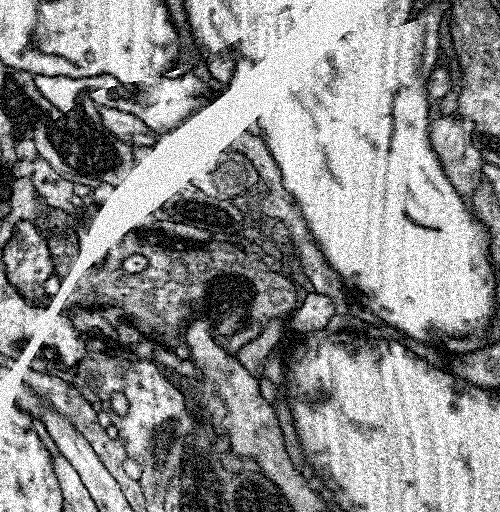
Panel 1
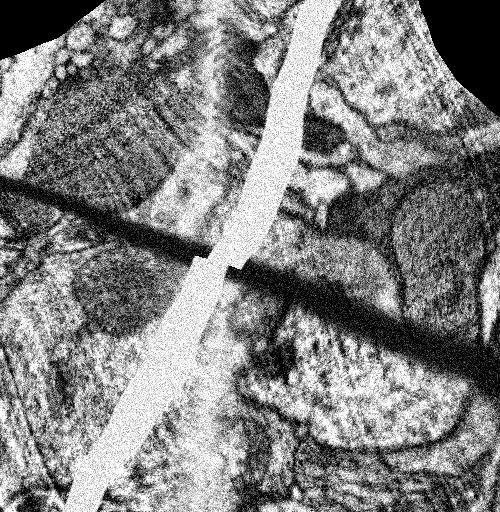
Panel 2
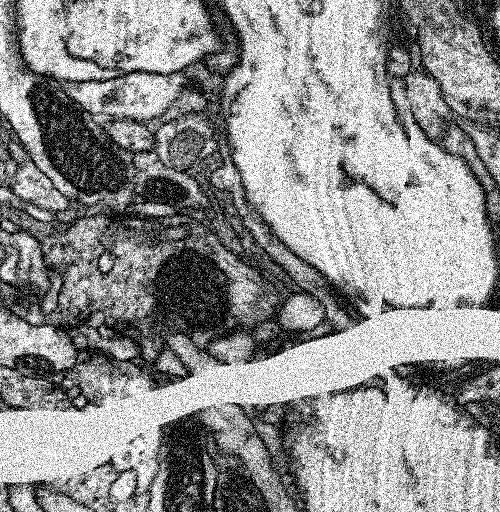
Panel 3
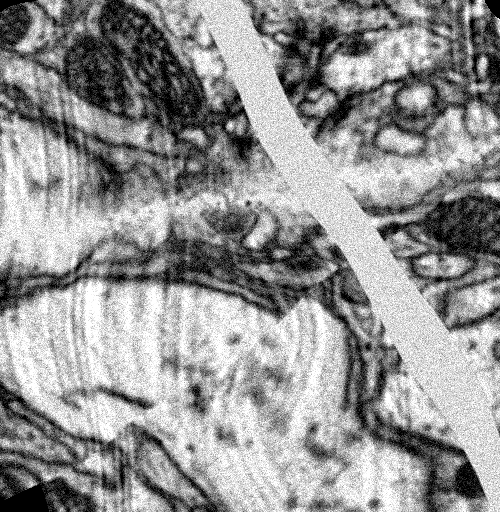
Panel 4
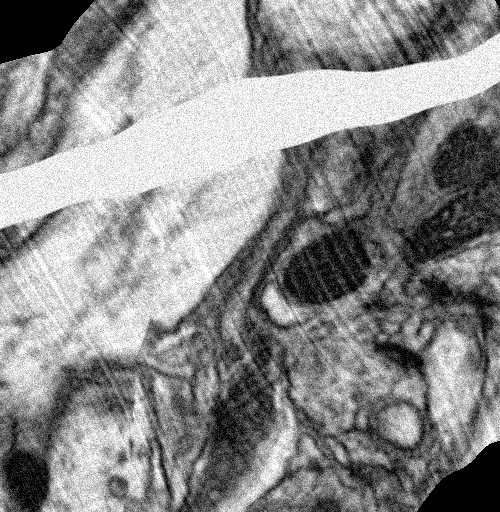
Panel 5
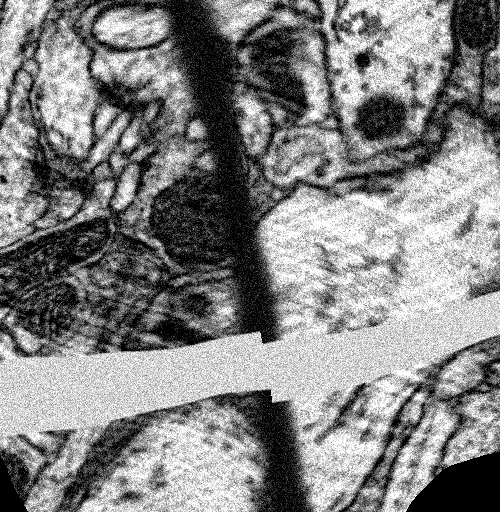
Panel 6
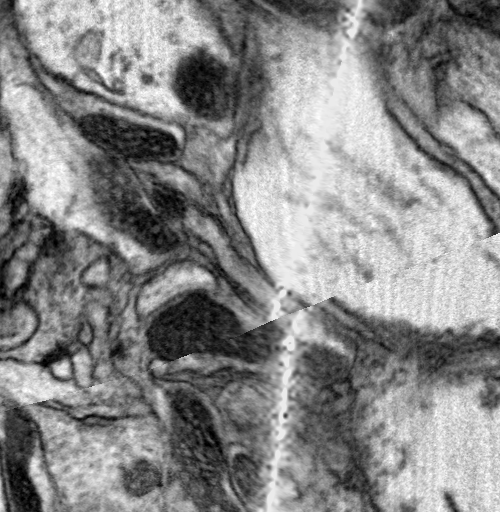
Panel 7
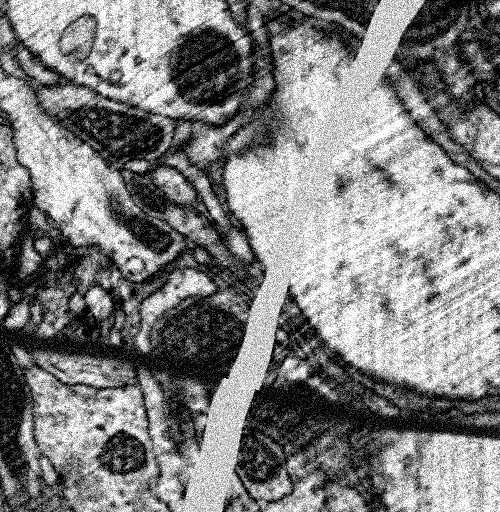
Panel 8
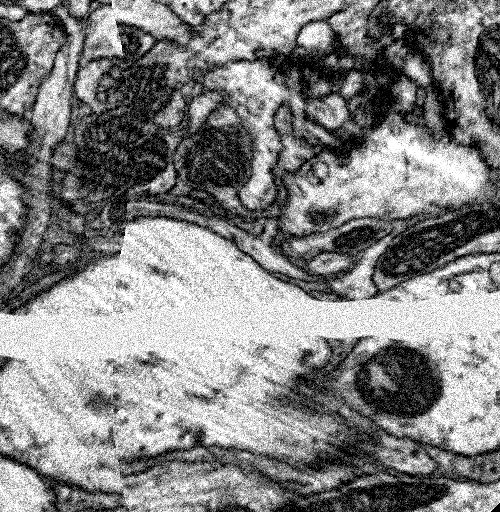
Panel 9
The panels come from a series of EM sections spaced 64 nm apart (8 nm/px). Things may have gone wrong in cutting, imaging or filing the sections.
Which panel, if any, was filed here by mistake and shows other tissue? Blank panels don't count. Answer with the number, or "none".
2

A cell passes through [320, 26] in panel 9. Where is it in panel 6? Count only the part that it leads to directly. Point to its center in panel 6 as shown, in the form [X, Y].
[105, 114]

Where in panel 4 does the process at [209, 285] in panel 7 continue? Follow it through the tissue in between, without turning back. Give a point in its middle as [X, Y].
[264, 230]

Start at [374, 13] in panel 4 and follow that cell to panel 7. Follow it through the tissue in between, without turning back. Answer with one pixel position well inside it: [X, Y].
[106, 464]

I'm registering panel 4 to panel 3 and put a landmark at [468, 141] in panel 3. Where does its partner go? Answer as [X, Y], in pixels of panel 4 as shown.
[79, 450]

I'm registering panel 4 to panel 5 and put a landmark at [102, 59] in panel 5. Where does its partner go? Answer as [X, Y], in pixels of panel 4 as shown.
[39, 415]

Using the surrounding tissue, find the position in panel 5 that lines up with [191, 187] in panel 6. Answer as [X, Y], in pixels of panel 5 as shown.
[325, 292]

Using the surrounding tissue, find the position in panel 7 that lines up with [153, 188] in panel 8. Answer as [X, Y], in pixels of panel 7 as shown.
[171, 188]

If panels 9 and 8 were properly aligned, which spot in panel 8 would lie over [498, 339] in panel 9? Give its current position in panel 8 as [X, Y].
[103, 35]

